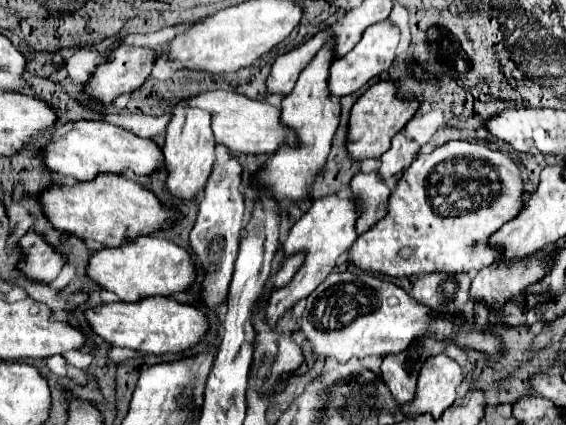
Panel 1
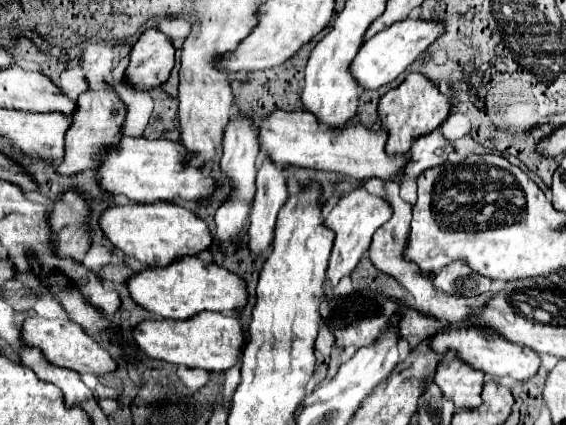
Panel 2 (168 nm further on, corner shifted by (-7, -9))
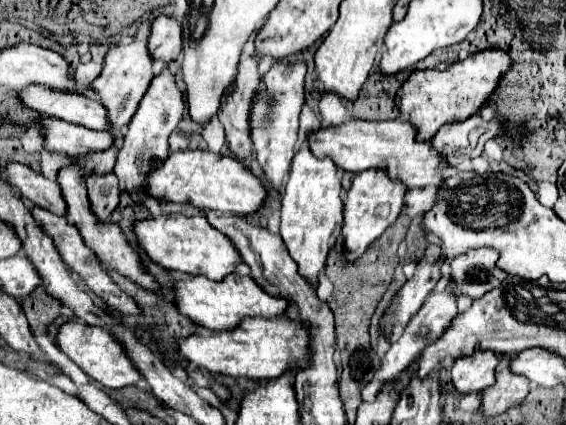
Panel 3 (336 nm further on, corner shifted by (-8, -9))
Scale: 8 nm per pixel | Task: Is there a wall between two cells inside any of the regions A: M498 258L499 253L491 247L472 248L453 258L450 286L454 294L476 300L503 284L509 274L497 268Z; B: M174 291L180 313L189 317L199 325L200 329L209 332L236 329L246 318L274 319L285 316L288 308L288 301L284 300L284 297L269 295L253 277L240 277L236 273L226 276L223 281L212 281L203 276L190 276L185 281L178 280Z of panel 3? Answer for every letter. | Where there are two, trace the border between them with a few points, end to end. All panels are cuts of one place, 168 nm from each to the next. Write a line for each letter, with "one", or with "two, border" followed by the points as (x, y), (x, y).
A: one
B: one

